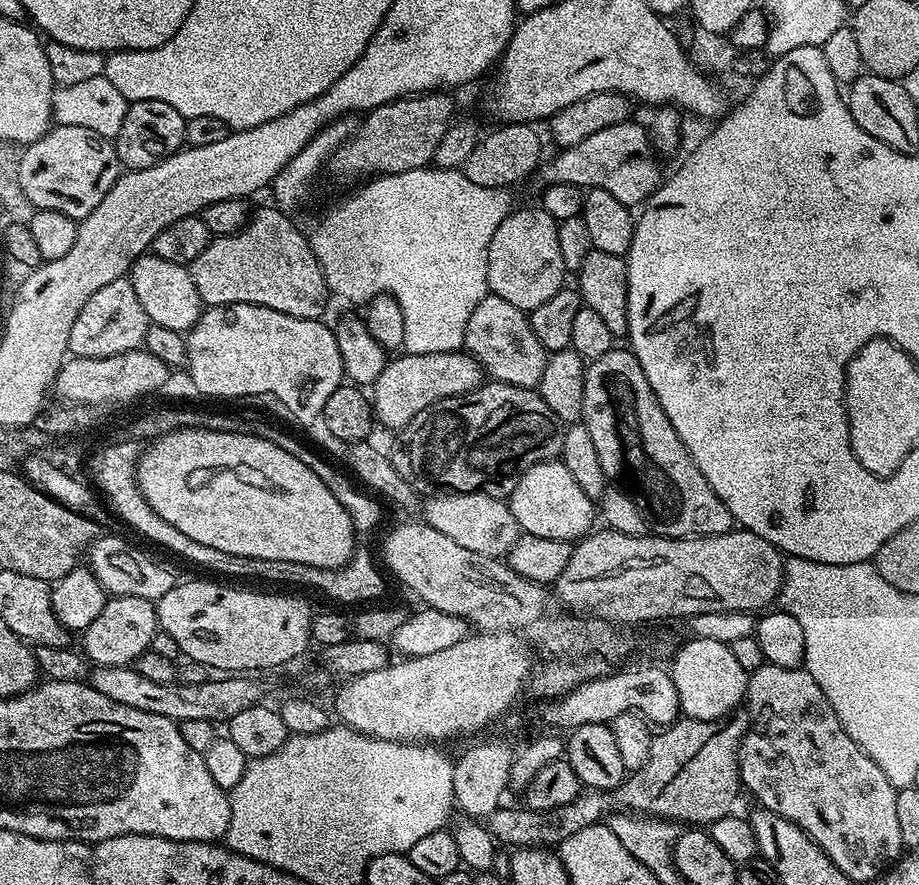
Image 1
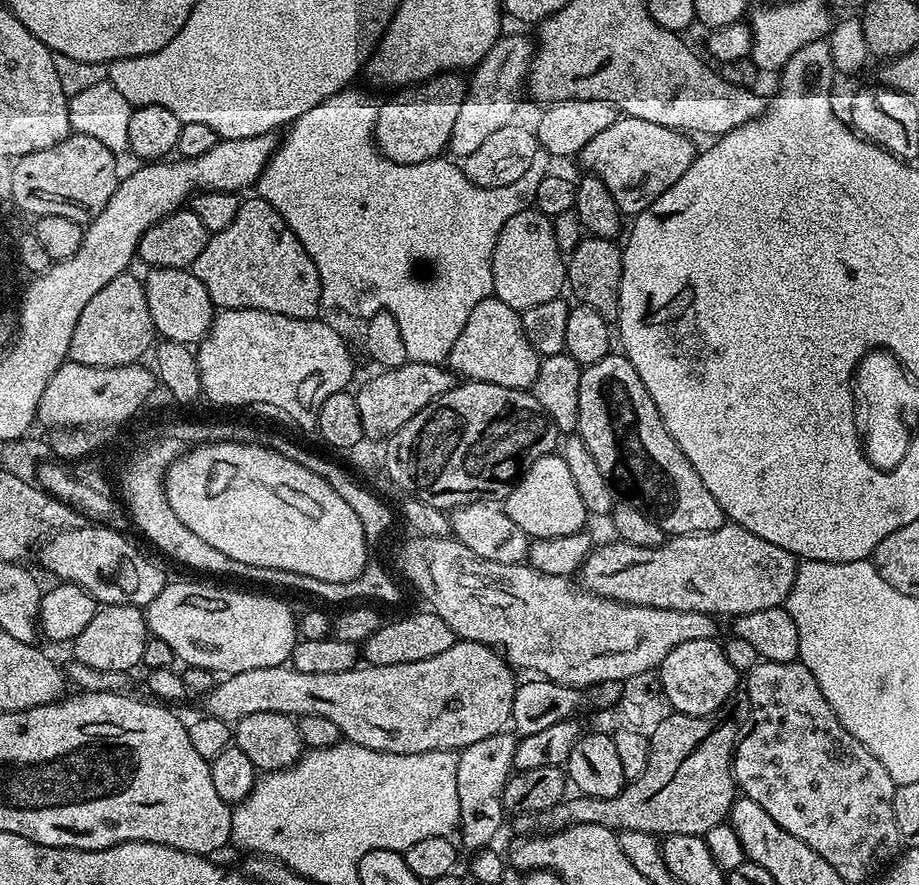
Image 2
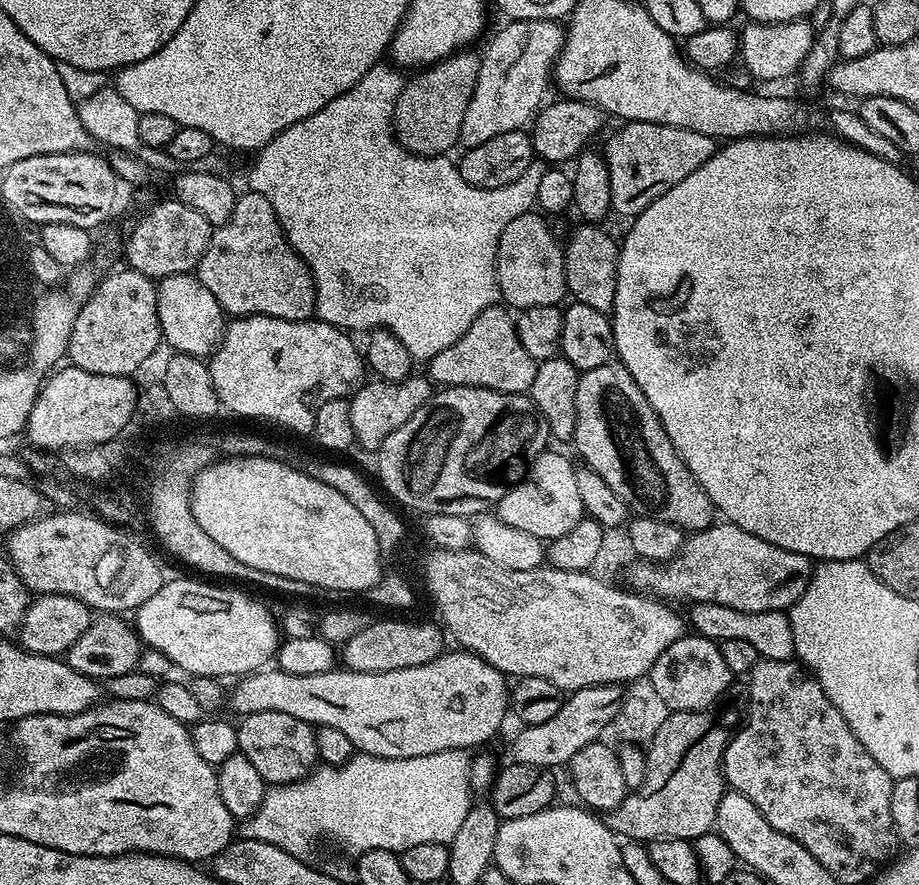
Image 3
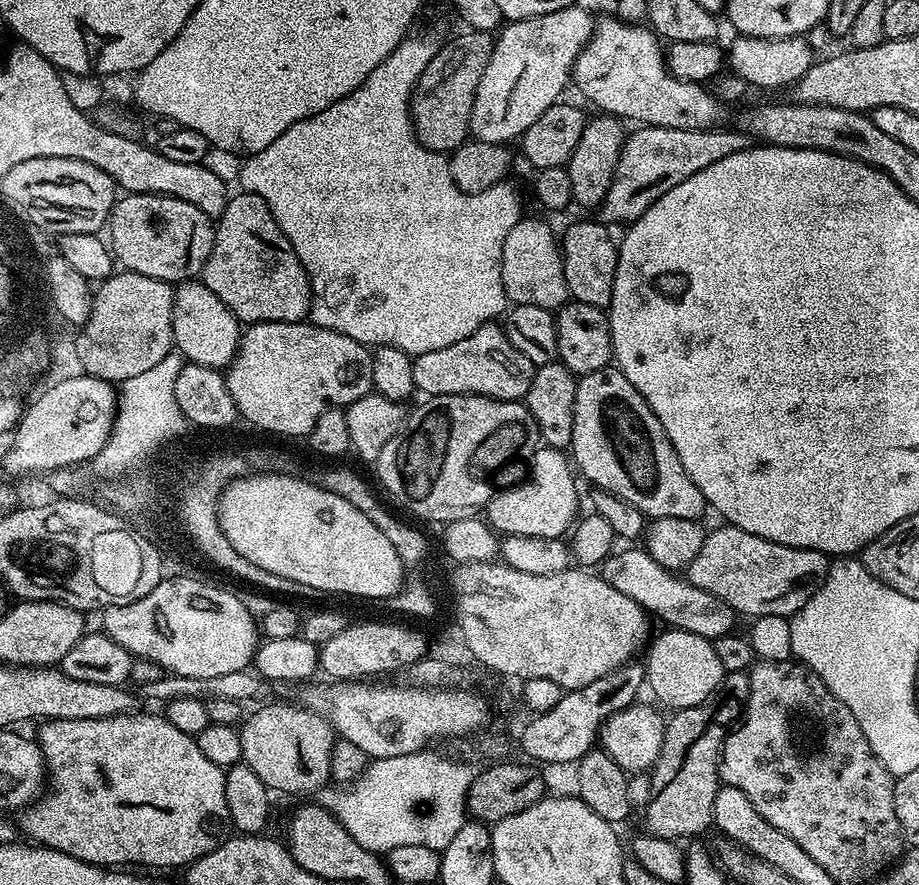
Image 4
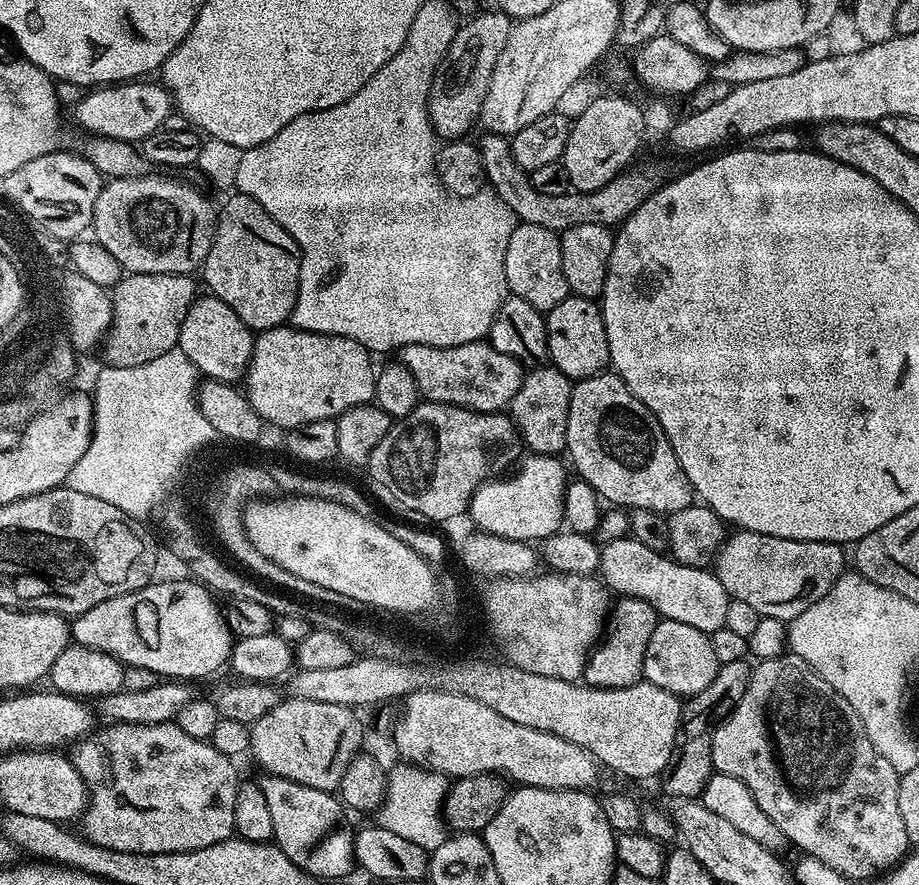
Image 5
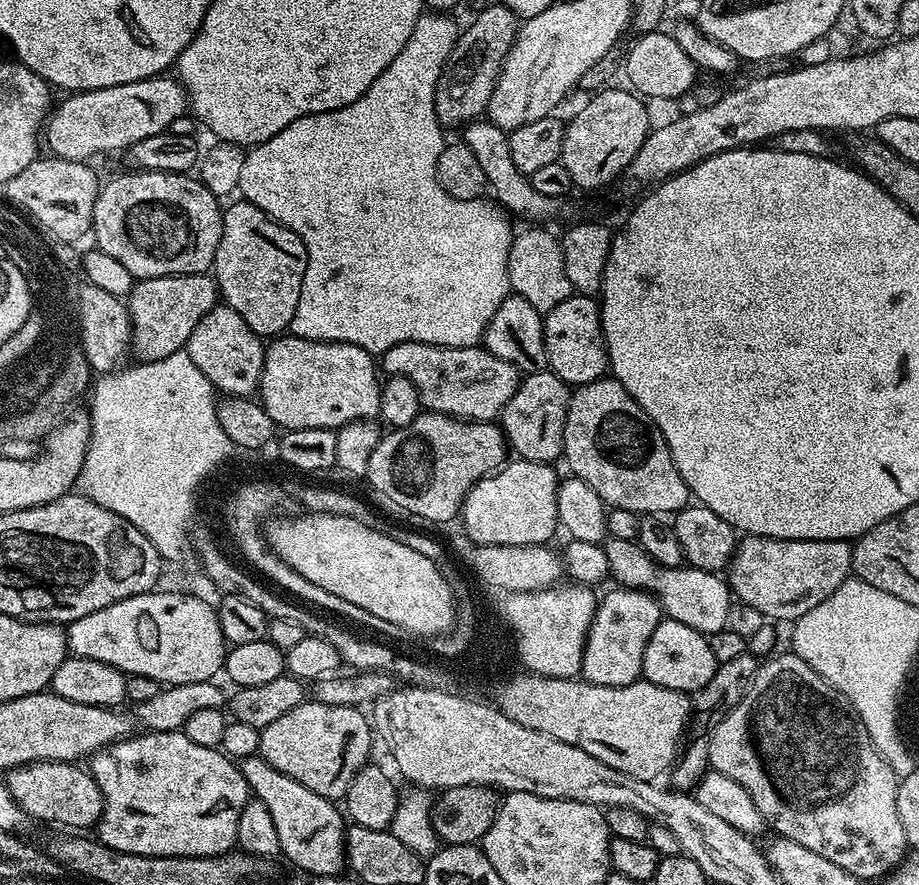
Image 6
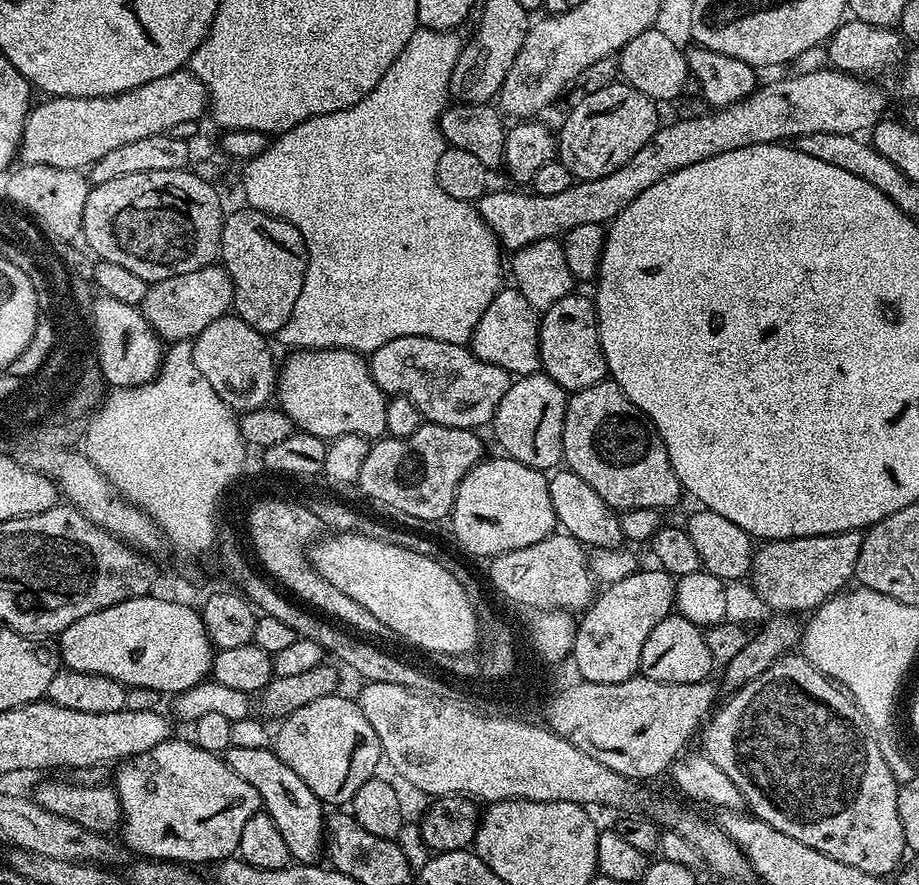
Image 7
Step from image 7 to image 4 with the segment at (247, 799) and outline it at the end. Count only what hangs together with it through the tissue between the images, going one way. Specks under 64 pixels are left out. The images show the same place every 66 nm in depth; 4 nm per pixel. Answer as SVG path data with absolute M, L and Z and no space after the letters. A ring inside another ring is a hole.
M133 711L131 714L122 716L111 716L110 718L86 718L85 720L50 720L39 725L40 736L38 743L44 752L46 765L46 776L50 781L49 794L41 795L34 804L28 805L19 813L18 828L24 832L29 841L45 848L53 848L62 854L70 854L87 864L98 864L101 866L136 866L132 864L145 864L148 868L177 868L193 864L198 858L210 854L225 839L230 832L230 821L228 818L228 806L226 804L226 778L225 769L214 766L214 762L208 761L198 750L193 737L182 734L175 726L164 719L163 715L151 716L148 712Z

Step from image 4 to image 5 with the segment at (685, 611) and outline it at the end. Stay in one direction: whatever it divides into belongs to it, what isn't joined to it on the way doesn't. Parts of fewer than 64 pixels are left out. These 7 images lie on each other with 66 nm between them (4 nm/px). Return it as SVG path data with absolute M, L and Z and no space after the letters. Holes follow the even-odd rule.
M631 535L600 548L598 576L609 593L617 592L620 598L638 598L665 620L683 622L685 626L694 626L694 630L709 634L729 623L730 597L713 571L678 564L663 551L633 540Z

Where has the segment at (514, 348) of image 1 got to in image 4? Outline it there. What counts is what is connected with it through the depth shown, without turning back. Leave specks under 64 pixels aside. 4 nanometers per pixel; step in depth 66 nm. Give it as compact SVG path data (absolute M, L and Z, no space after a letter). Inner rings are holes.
M499 323L484 324L470 338L454 342L442 350L430 350L412 361L415 391L429 396L489 396L495 400L523 401L530 390L537 365L526 358L506 338Z

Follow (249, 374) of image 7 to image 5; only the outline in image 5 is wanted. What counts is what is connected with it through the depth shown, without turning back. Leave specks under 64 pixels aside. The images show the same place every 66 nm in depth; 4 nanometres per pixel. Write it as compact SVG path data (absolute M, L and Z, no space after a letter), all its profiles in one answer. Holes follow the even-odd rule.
M201 295L193 300L186 318L182 322L178 347L190 358L201 377L236 384L245 379L248 363L252 357L252 329L216 296Z

